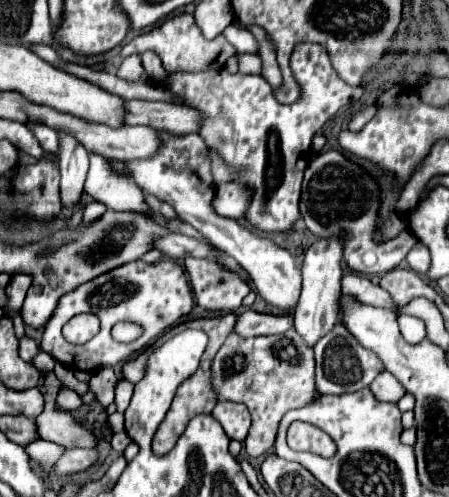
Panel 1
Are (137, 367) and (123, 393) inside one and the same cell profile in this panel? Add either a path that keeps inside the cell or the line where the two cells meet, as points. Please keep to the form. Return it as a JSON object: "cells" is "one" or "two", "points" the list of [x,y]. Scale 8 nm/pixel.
{"cells":"two","points":[[122,377],[124,379],[129,380],[129,382],[132,382],[134,385]]}

